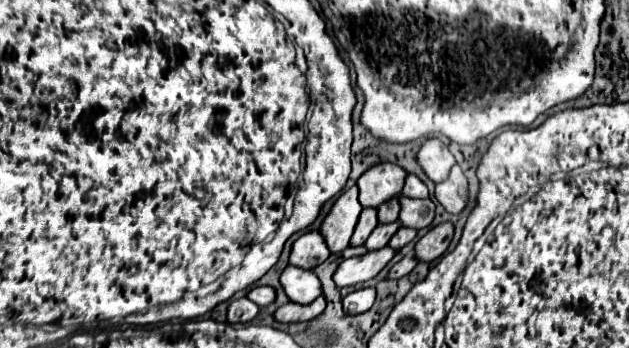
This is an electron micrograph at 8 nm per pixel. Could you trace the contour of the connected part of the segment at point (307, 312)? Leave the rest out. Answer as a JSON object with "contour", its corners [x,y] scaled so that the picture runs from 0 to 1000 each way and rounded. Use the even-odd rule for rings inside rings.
{"contour":[[[509,848],[490,876],[474,876],[474,871],[455,871],[439,888],[436,917],[445,928],[474,928],[474,922],[493,922],[506,911],[518,882],[518,859]]]}

